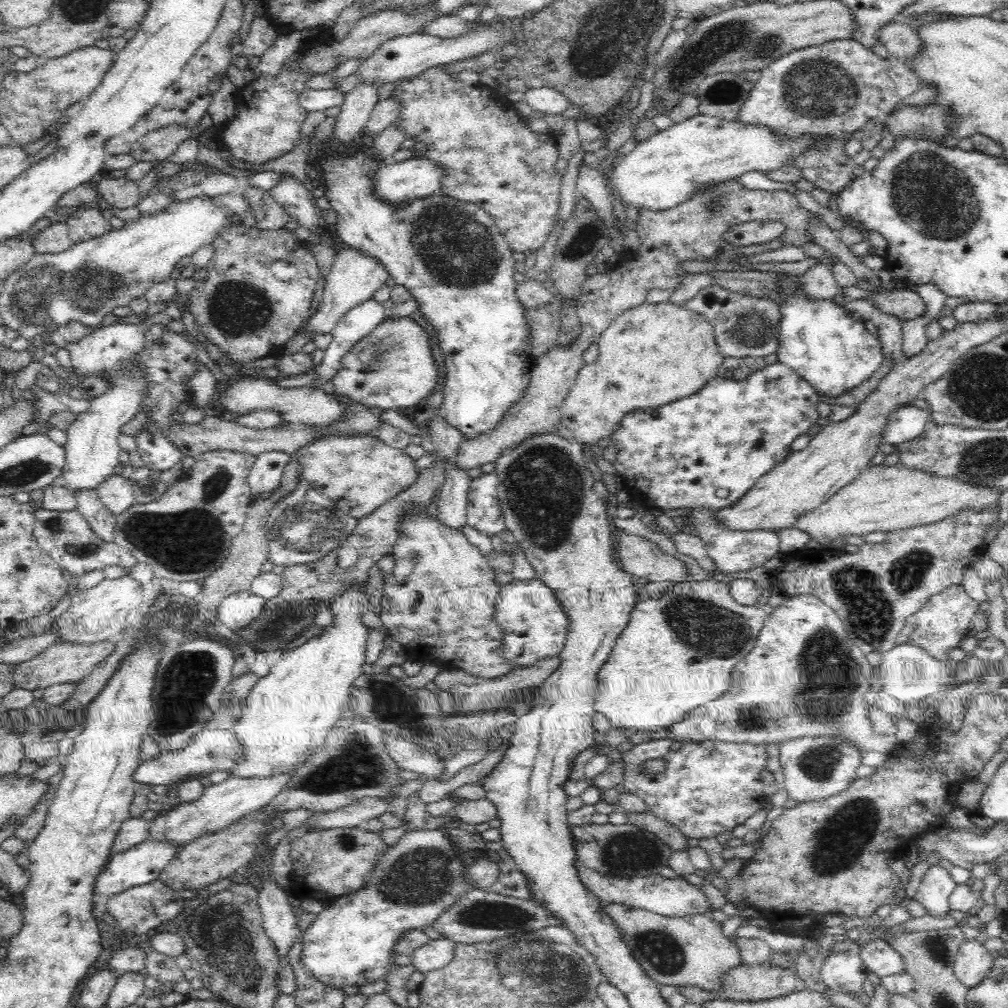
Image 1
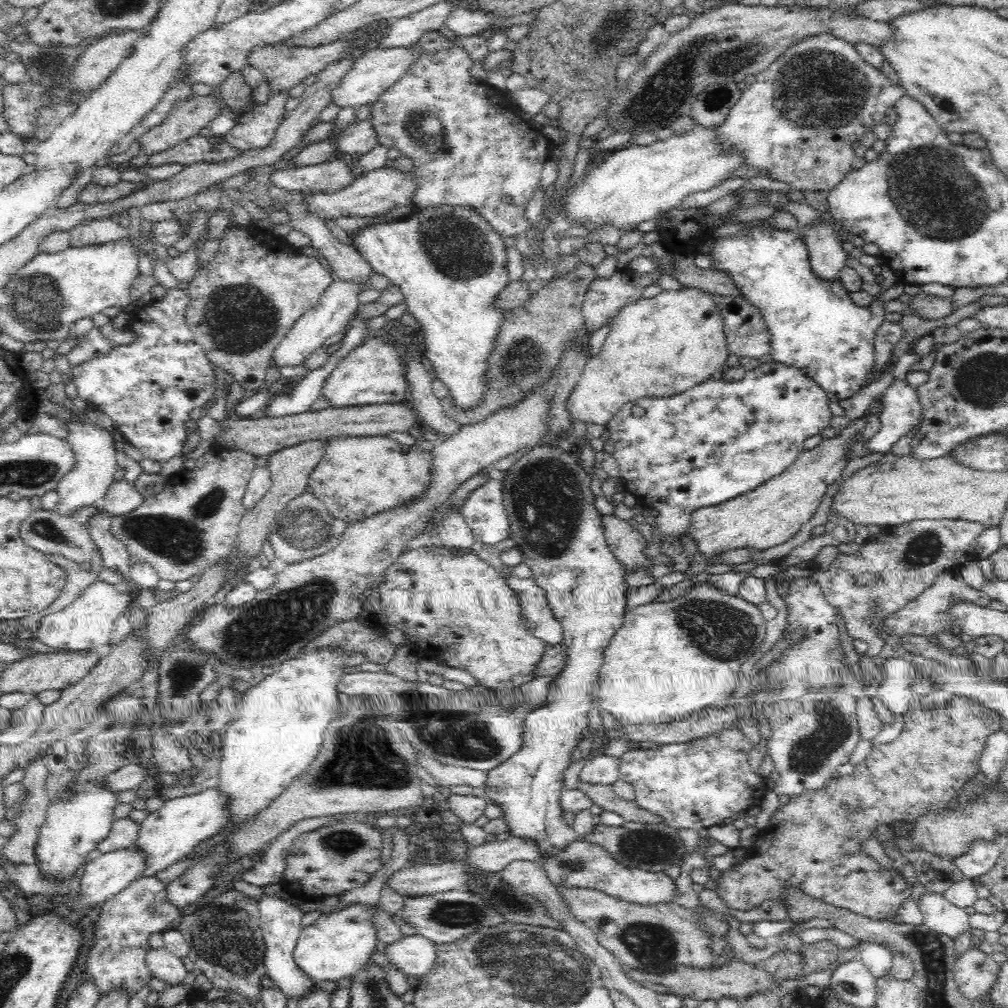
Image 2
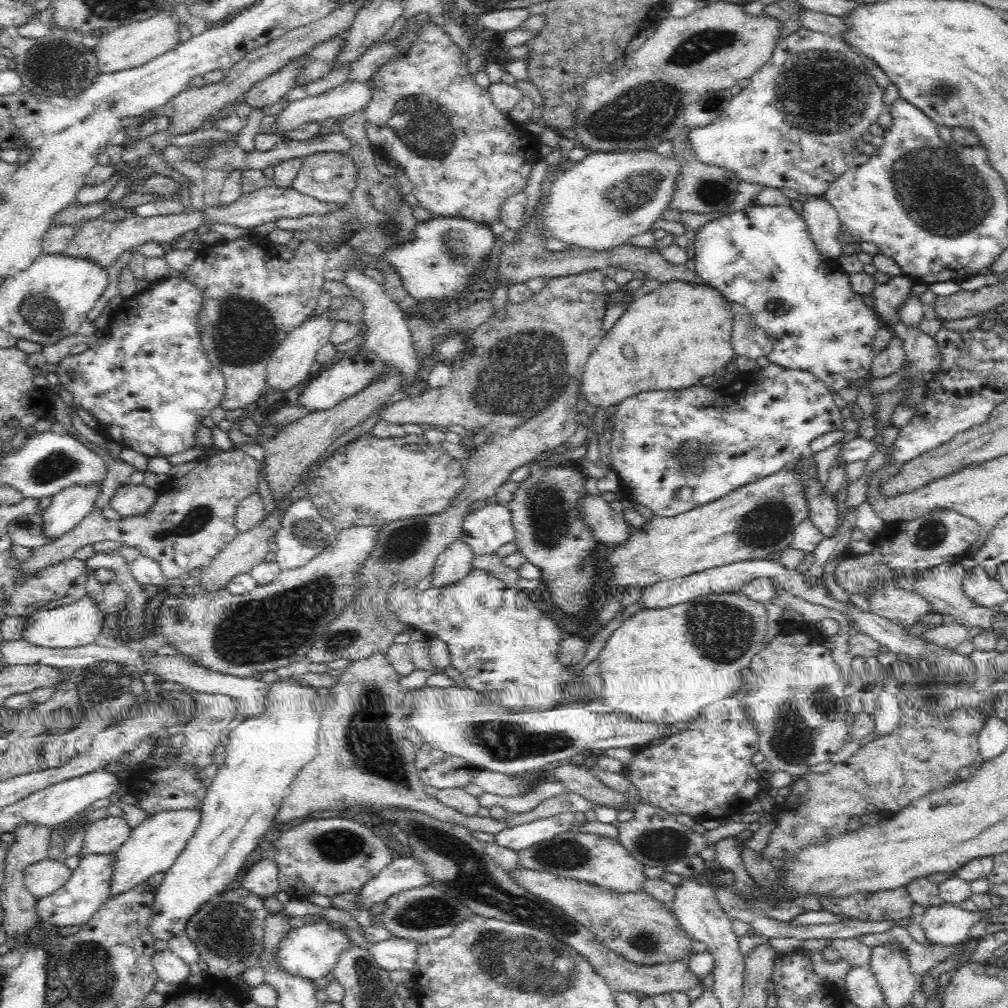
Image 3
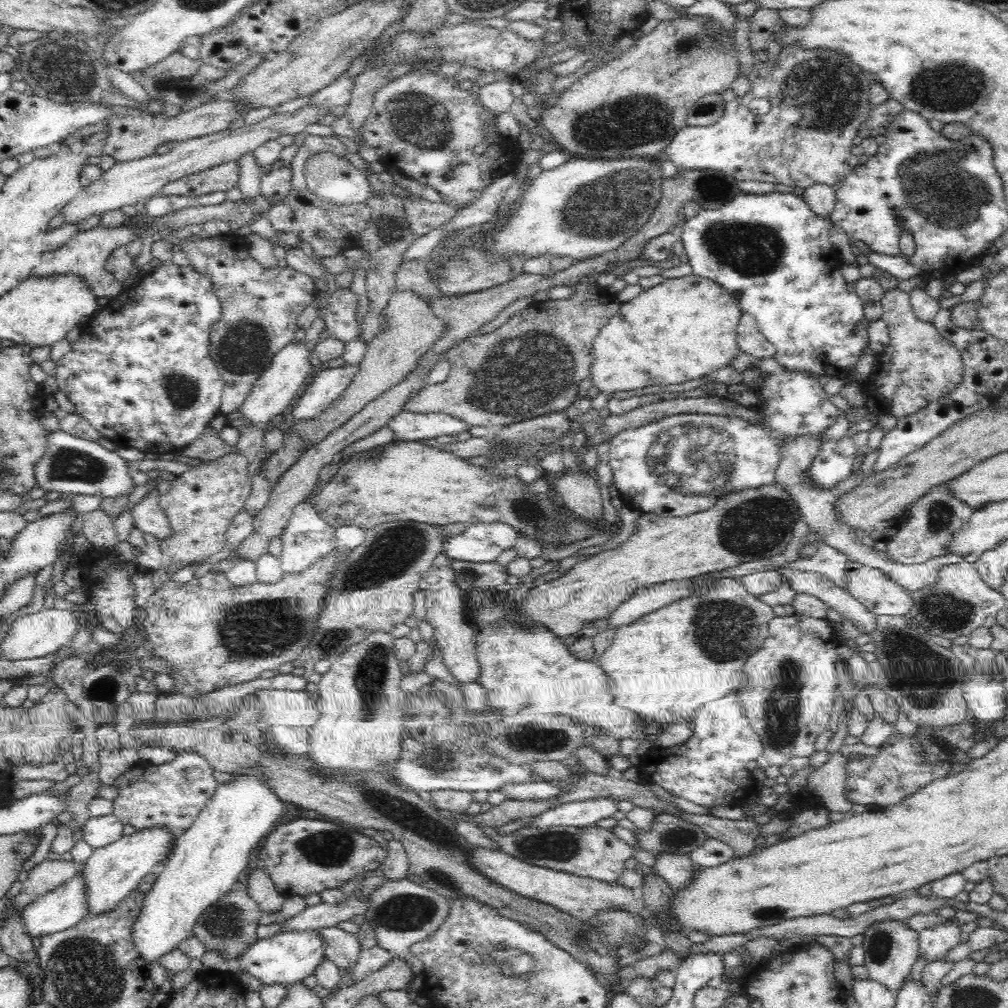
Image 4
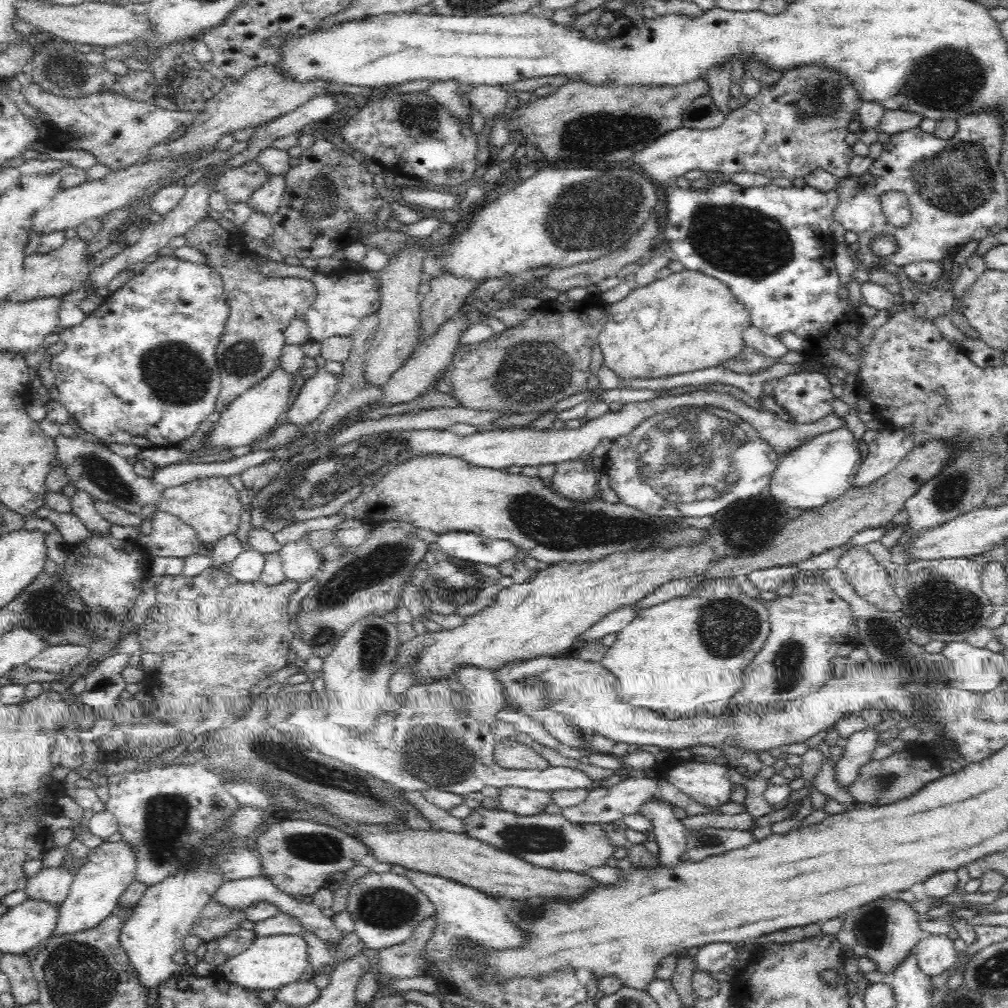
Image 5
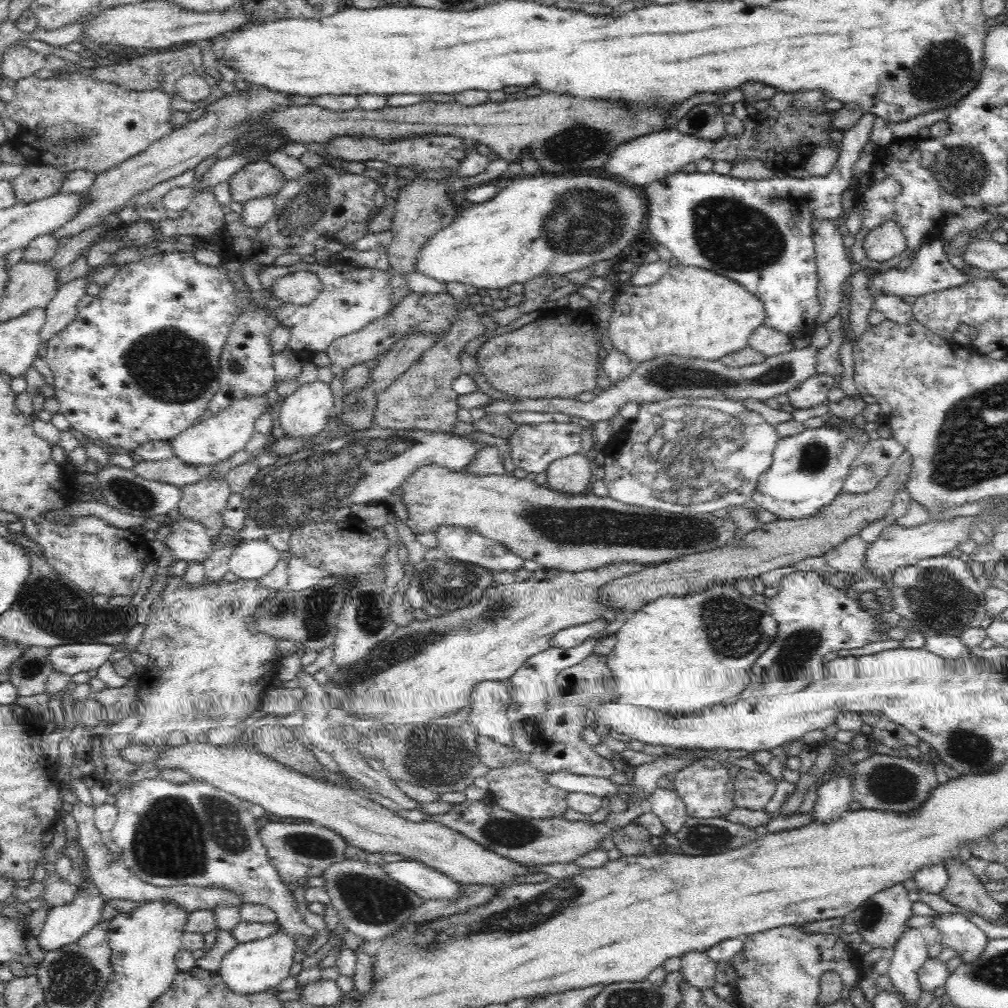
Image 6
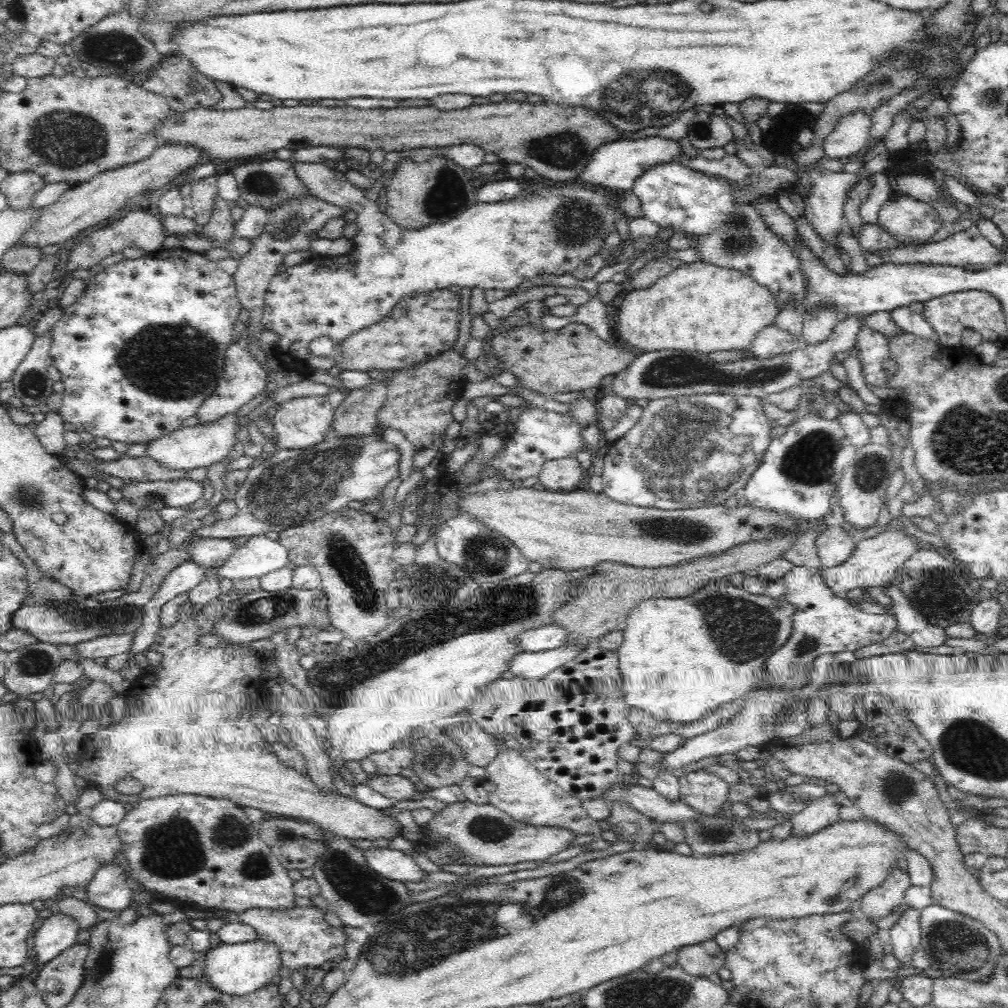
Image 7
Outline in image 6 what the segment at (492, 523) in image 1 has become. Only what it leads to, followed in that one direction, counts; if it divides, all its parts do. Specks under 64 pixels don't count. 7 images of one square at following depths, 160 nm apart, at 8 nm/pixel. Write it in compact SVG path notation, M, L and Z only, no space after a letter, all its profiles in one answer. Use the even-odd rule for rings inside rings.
M442 525L435 530L439 547L459 565L477 564L491 572L514 572L524 559L503 544L464 527Z

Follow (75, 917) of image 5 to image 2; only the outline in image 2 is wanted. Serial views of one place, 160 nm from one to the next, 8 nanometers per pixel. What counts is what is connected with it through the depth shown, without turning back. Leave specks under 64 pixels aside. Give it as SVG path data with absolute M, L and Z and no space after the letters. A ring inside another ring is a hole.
M217 786L212 787L197 794L166 799L161 808L150 813L144 822L139 824L139 837L134 846L147 856L144 877L155 876L157 872L176 864L188 852L192 852L196 844L228 826L234 816L230 811L230 803Z

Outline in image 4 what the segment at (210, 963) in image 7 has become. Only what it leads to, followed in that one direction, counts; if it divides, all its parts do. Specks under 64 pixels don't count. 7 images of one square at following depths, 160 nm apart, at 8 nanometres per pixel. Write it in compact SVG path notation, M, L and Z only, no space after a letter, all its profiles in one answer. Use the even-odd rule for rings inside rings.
M318 930L284 931L270 939L258 939L252 948L244 951L238 960L230 961L232 972L246 970L263 984L290 984L303 981L317 971L325 958L324 939Z

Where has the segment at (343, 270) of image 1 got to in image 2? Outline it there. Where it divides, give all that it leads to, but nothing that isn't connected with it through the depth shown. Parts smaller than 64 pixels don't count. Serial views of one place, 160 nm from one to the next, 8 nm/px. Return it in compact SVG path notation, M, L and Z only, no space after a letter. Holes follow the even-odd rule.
M334 277L334 280L328 284L328 288L322 292L315 308L306 312L288 331L280 344L274 349L273 359L278 368L281 366L298 366L302 364L304 358L308 358L310 352L320 348L322 342L333 334L343 332L348 326L349 321L357 312L360 302L358 294L366 290L365 282L353 282L353 280L340 280Z

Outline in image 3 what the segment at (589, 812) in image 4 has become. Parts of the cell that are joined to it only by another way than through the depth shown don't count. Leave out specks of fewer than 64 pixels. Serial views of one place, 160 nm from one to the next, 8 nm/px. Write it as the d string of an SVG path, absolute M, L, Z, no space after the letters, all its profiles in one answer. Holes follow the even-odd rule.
M564 812L553 817L505 828L495 834L492 843L519 853L538 843L552 840L557 834L568 831L572 822L574 822L574 813Z

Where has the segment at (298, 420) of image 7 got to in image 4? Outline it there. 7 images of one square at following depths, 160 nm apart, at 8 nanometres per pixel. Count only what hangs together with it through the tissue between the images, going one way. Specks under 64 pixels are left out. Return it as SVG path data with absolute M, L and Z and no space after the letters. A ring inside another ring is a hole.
M359 364L328 368L310 378L293 403L295 420L308 420L324 412L352 382Z

